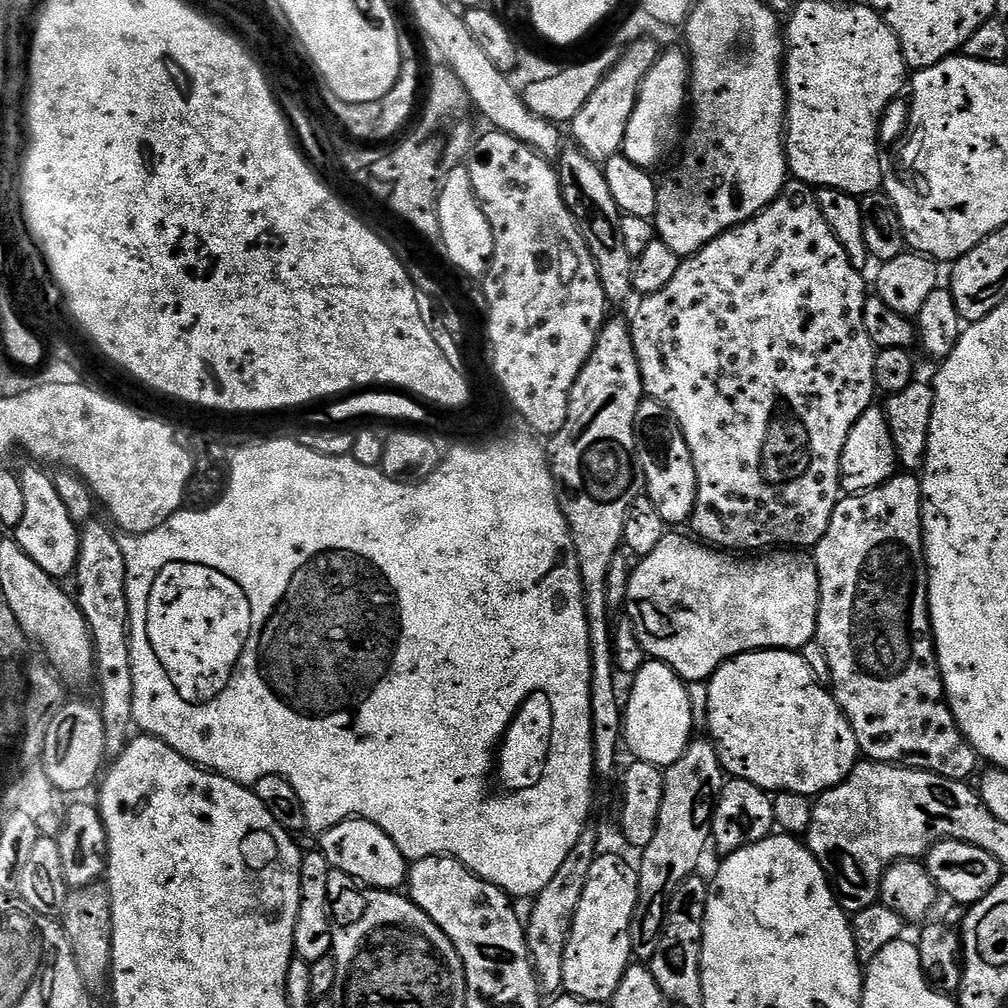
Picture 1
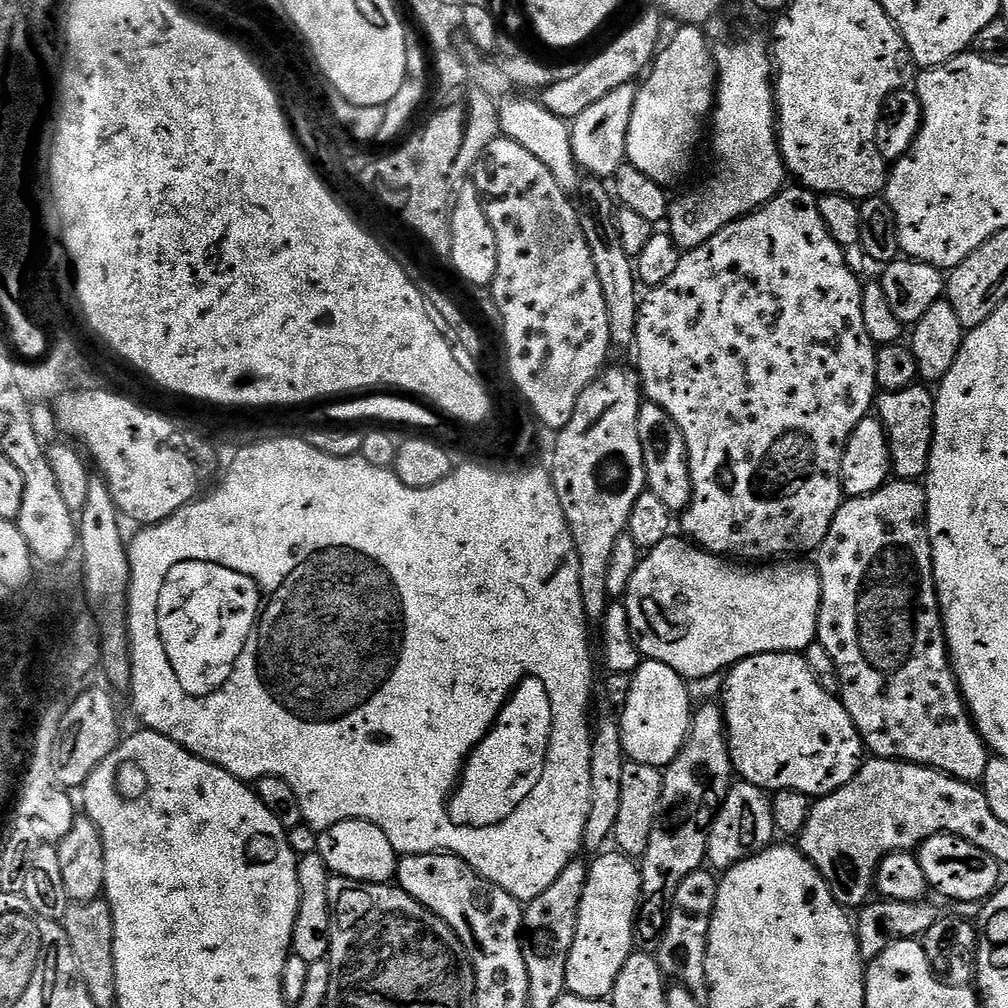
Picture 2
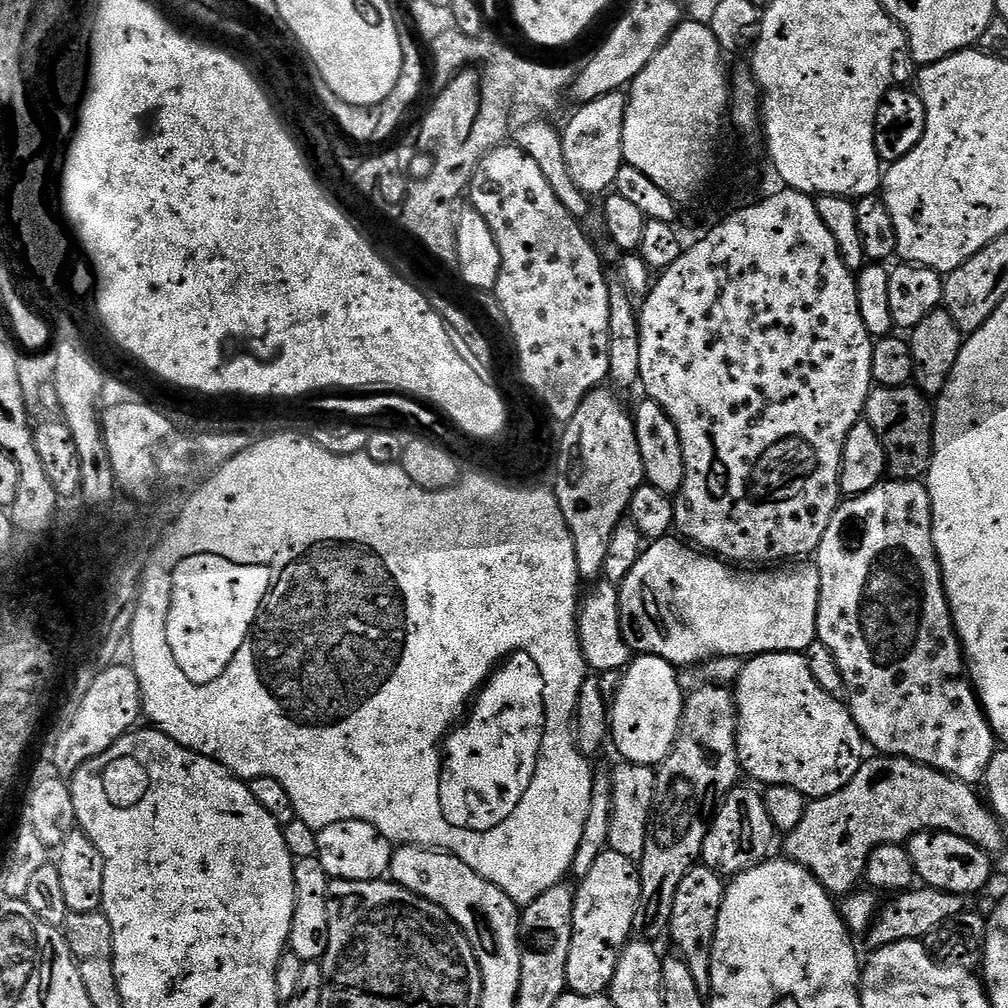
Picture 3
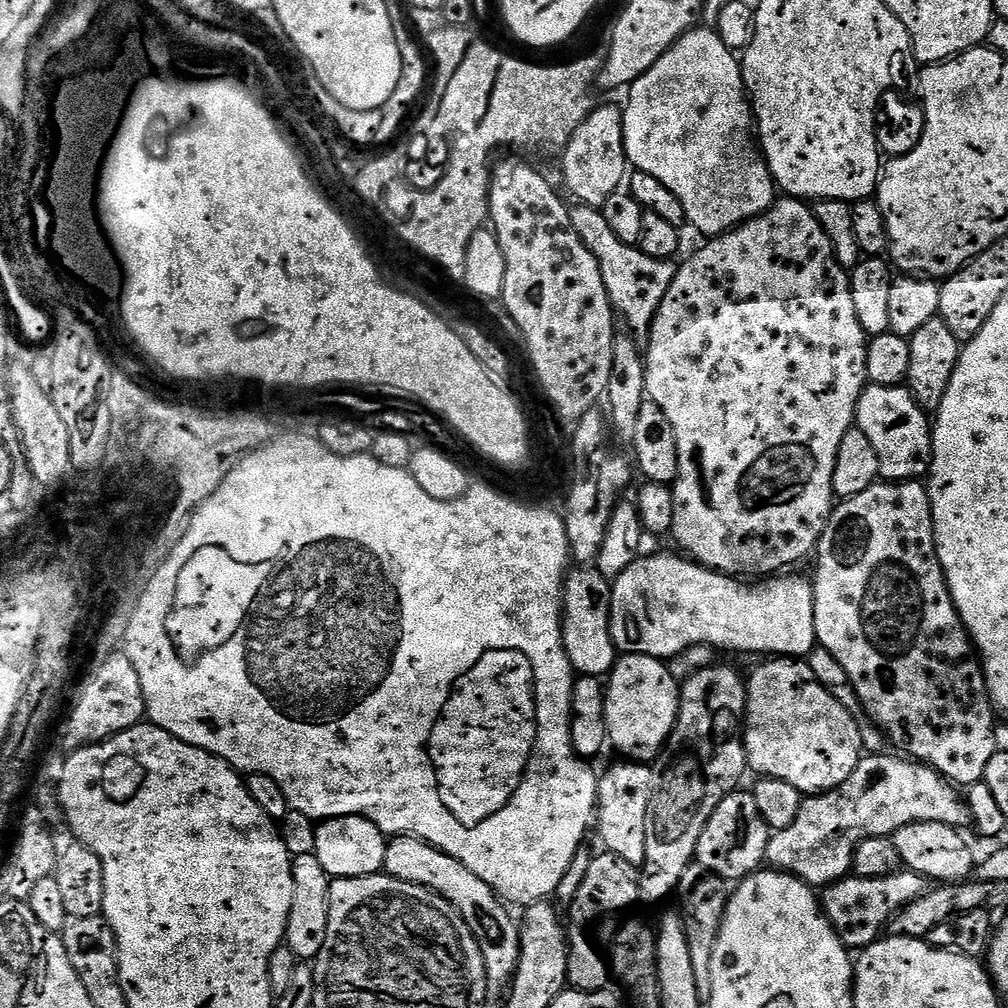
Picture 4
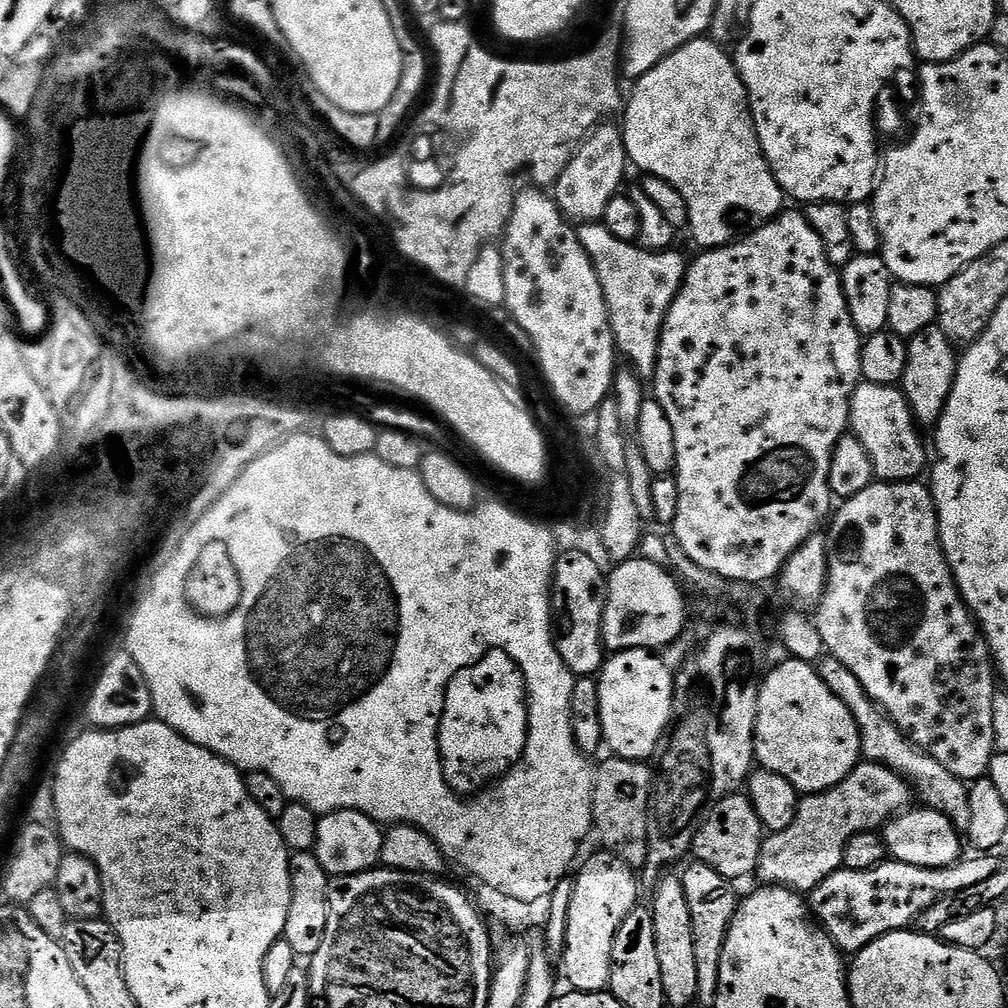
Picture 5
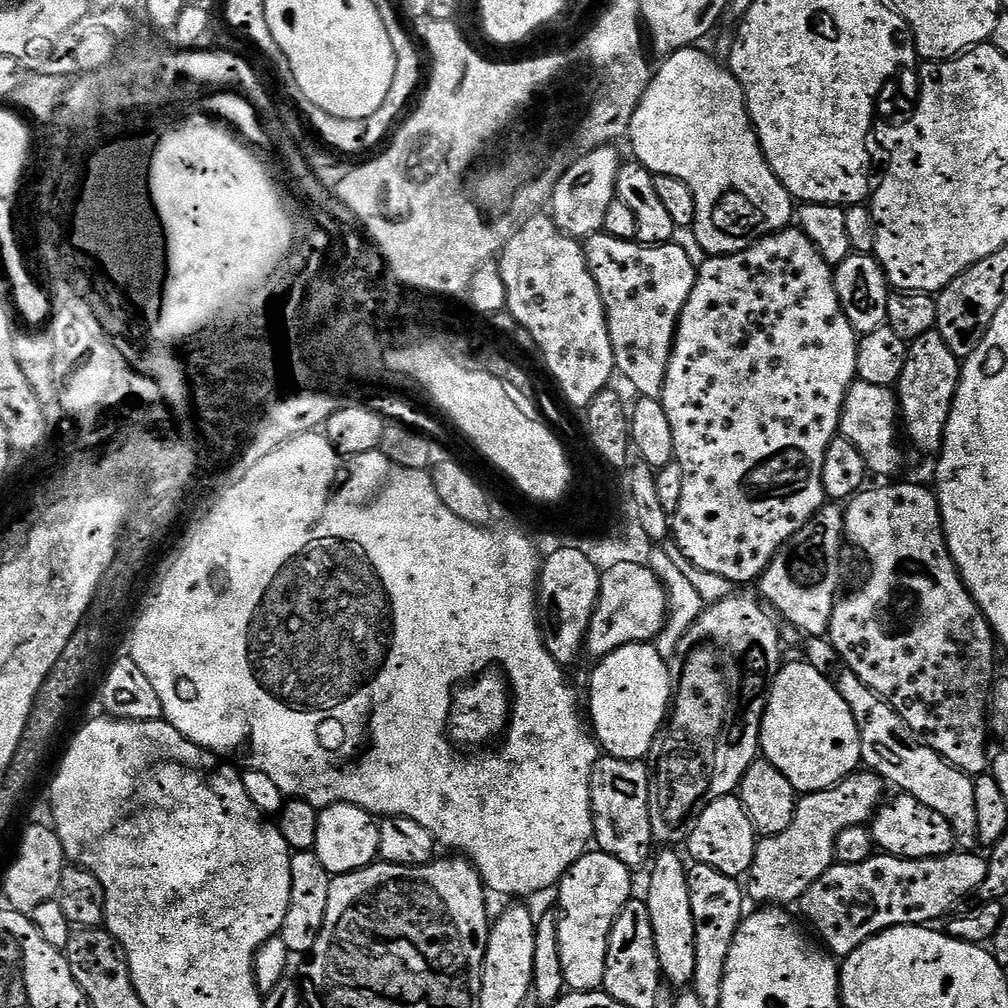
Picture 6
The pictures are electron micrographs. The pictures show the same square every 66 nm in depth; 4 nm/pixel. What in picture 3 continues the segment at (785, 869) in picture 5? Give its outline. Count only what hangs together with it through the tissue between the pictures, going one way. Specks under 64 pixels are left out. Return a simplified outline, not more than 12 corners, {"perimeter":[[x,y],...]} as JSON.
{"perimeter":[[865,759],[813,799],[787,859],[833,897],[883,844],[953,832],[989,854],[1005,829],[973,785]]}

